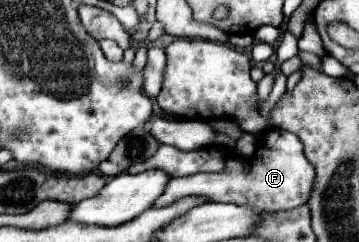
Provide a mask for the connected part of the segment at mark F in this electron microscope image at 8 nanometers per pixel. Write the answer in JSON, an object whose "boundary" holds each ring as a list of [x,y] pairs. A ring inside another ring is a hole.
{"boundary":[[[270,127],[258,135],[256,153],[248,159],[250,169],[244,169],[244,159],[234,157],[226,161],[226,169],[222,173],[196,173],[186,177],[174,177],[162,197],[152,207],[166,207],[168,203],[196,195],[206,197],[208,201],[216,203],[236,203],[236,205],[250,205],[264,211],[282,211],[304,205],[312,193],[312,183],[316,177],[314,167],[304,159],[302,143],[290,131]]]}

